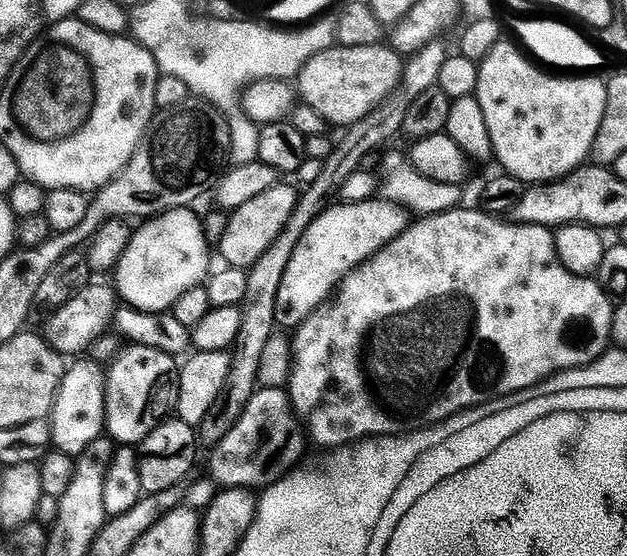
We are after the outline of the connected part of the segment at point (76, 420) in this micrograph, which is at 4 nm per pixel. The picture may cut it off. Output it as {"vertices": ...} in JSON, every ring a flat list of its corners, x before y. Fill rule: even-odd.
{"vertices":[[76,363,64,372,60,391,50,416,50,439,55,450,64,455,79,457,95,439,106,431,106,371,96,363]]}

